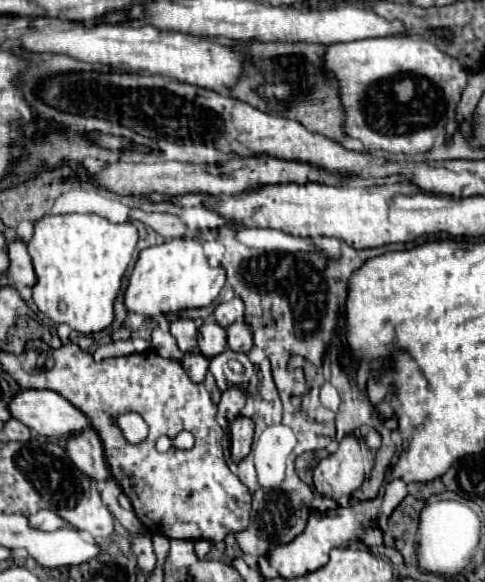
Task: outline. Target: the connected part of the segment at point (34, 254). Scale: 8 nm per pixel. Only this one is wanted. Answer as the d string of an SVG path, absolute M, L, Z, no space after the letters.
M45 215L35 225L35 235L29 241L29 255L39 283L33 287L33 301L41 313L45 313L55 323L67 323L79 333L97 333L109 327L115 319L115 299L121 287L121 279L127 271L127 265L133 257L137 245L137 229L131 221L113 225L99 215Z

